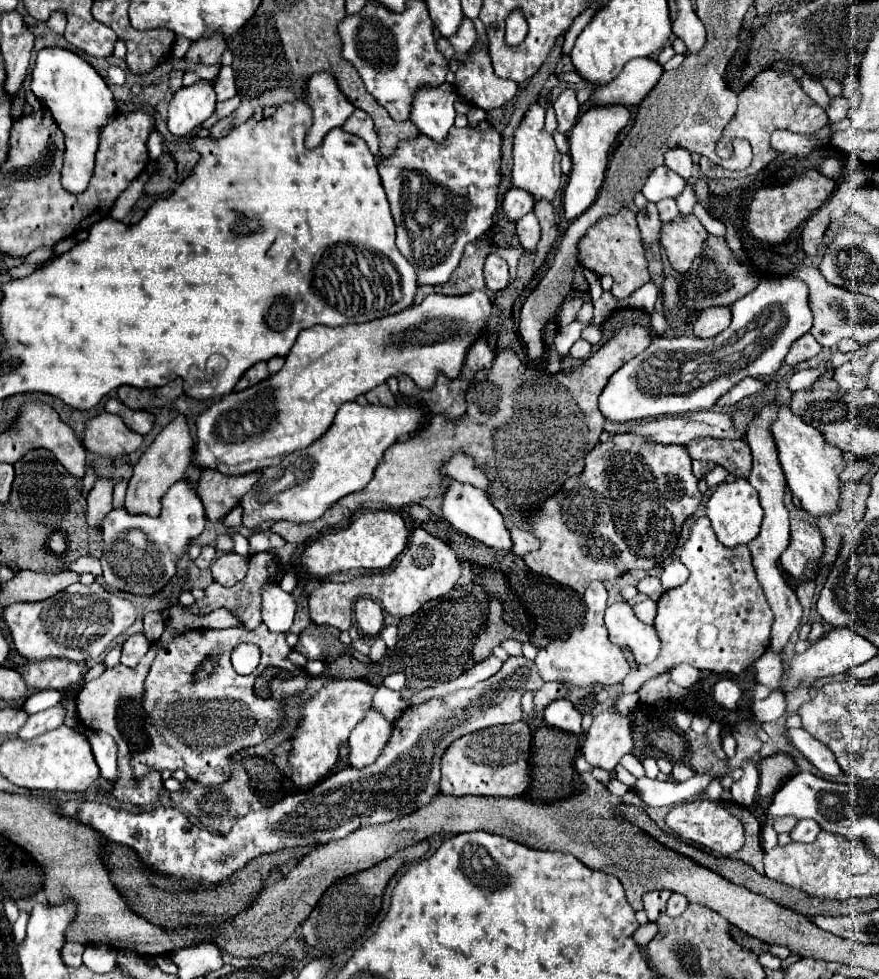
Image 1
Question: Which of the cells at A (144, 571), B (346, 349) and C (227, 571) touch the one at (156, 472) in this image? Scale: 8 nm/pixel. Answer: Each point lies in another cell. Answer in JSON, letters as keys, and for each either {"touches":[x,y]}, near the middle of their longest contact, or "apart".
{"A":{"touches":[160,502]},"B":{"touches":[194,446]},"C":"apart"}

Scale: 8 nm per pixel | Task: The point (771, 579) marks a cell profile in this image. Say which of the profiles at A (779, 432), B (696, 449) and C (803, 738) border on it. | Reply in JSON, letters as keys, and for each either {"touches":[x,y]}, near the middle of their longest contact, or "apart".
{"A":{"touches":[776,447]},"B":{"touches":[751,455]},"C":"apart"}

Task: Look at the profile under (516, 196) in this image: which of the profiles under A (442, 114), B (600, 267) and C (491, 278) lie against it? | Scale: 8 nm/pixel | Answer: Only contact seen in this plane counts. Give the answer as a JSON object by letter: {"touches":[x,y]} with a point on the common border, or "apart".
{"A":"apart","B":"apart","C":"apart"}

